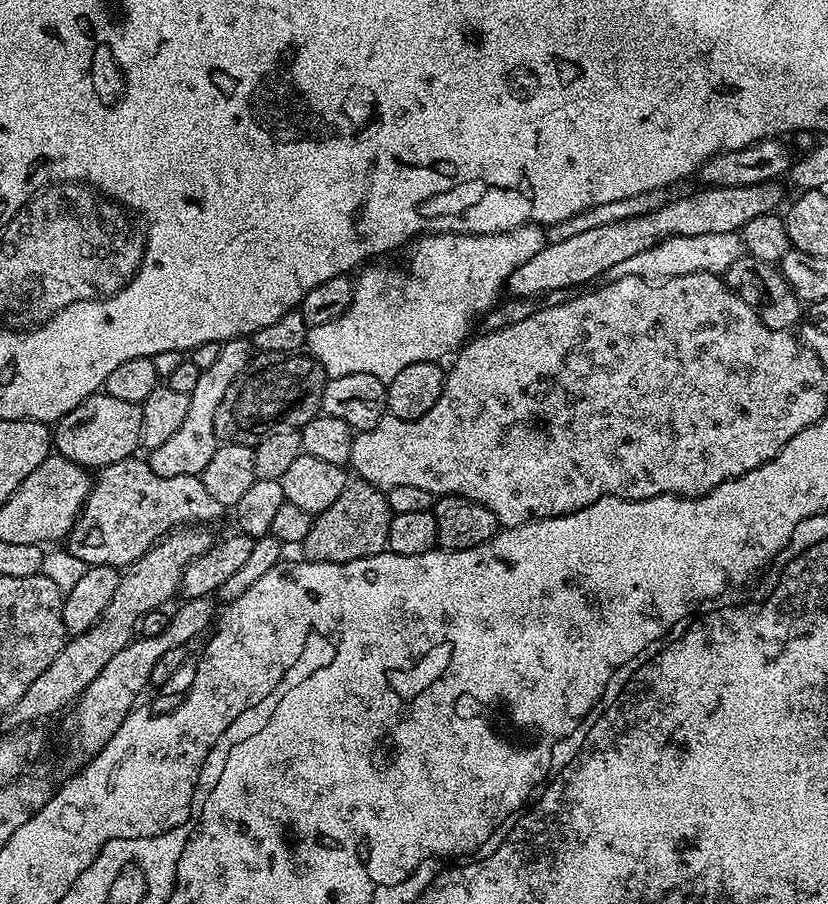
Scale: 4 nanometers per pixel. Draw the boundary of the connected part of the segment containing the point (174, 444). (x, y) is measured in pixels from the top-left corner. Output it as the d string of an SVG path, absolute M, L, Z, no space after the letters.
M236 336L232 340L223 341L218 350L218 359L205 368L200 369L200 377L194 390L188 395L190 411L182 426L162 446L151 449L146 459L150 470L154 474L174 478L175 476L199 476L206 470L210 458L214 458L214 450L218 446L216 431L214 430L214 414L218 406L222 406L222 398L226 398L226 390L234 386L234 378L243 374L245 366L252 361L254 344L247 336Z

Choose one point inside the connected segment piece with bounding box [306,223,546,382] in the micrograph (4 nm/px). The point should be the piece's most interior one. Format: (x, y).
(395, 318)

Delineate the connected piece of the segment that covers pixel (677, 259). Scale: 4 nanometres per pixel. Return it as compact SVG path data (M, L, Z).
M739 232L726 234L682 234L660 240L648 250L642 250L635 260L627 260L612 267L611 275L643 276L650 281L669 280L672 276L685 276L695 272L727 272L734 262L738 262L745 255L744 244L740 240Z

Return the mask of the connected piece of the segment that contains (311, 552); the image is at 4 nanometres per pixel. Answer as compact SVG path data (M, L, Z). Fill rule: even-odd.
M359 478L349 479L337 500L326 506L326 510L315 513L310 534L306 534L302 545L303 559L345 564L358 558L376 556L387 549L393 515L388 497L381 489Z

